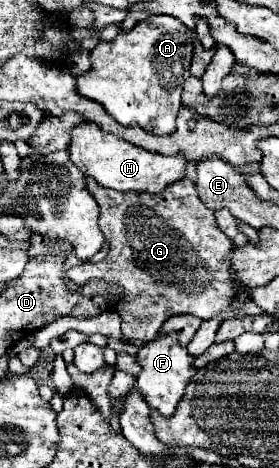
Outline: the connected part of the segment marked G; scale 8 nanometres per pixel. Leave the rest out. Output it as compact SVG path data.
M86 178L86 186L100 206L100 230L110 244L110 252L96 264L82 262L70 268L66 276L76 284L86 284L90 278L122 284L124 296L118 300L116 312L122 316L122 334L126 340L154 340L160 326L176 314L194 314L200 320L212 320L214 316L226 318L226 312L230 312L230 306L238 296L238 282L232 278L230 262L226 260L234 242L214 224L214 212L200 202L192 180L182 178L158 194L116 192L102 188L92 178Z

